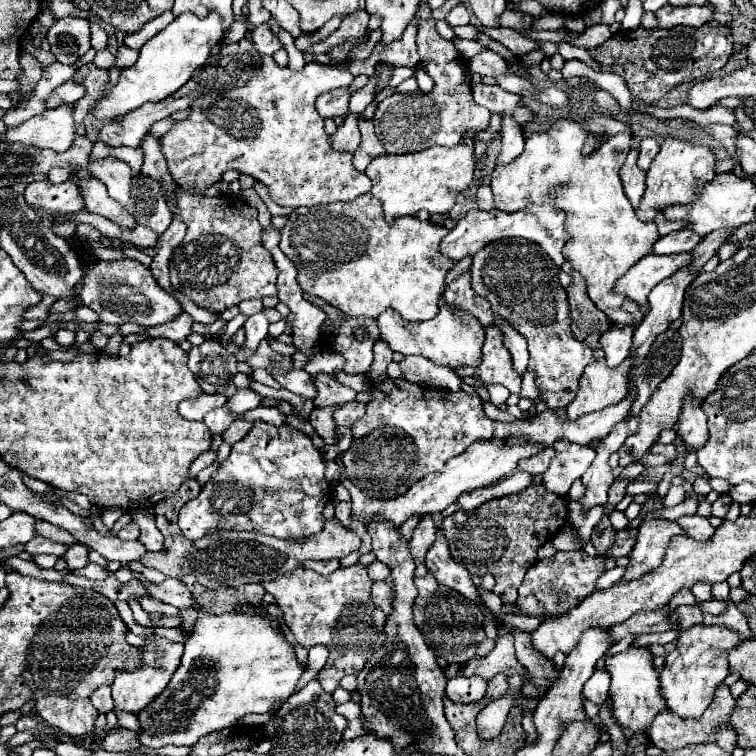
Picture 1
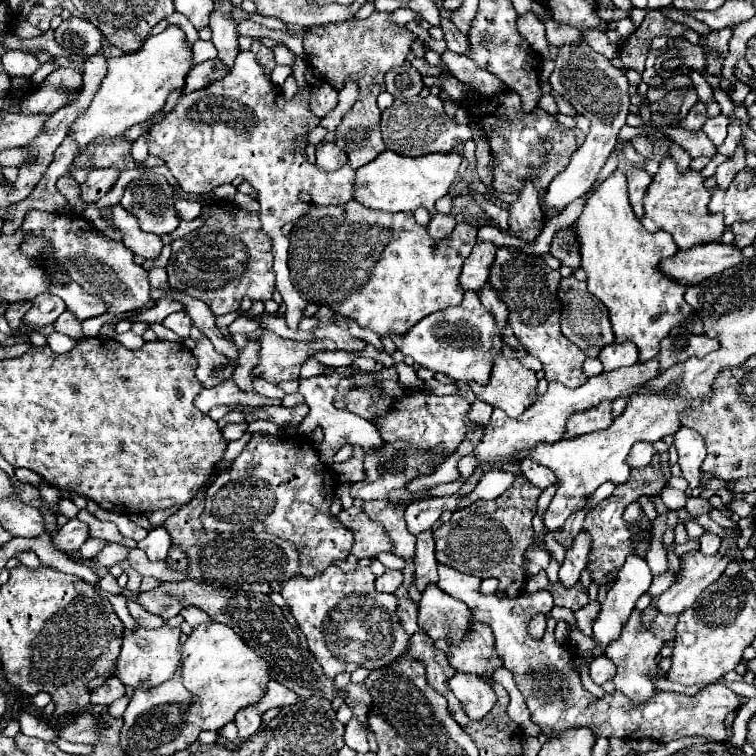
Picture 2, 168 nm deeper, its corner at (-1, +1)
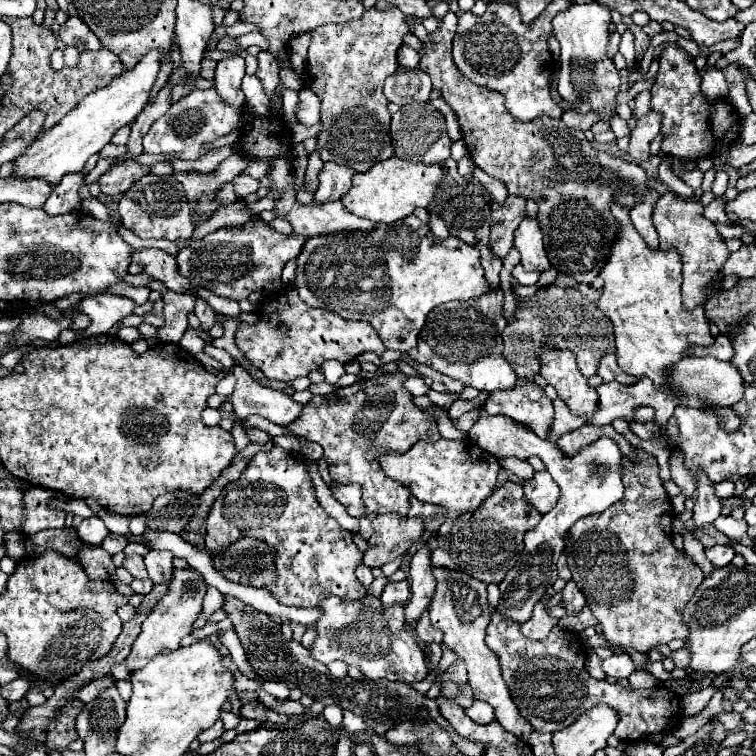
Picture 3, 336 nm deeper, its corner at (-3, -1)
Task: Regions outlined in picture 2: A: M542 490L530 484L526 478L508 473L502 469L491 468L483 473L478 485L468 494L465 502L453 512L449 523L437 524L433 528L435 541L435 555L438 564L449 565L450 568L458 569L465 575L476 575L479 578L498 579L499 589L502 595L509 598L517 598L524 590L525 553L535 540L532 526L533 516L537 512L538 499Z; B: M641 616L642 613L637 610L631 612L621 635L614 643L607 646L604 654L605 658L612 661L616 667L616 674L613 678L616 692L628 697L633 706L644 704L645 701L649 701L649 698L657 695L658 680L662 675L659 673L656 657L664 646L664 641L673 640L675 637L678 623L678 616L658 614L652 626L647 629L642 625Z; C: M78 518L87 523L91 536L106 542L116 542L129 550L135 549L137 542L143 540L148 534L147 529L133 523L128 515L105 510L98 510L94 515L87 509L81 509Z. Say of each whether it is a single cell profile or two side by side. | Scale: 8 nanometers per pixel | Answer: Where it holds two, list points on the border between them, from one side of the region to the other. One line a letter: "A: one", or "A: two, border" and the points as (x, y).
A: two, border (518, 478), (494, 498), (479, 498), (457, 510)
B: one
C: two, border (97, 514), (99, 519), (110, 520), (123, 536), (131, 538), (136, 542)

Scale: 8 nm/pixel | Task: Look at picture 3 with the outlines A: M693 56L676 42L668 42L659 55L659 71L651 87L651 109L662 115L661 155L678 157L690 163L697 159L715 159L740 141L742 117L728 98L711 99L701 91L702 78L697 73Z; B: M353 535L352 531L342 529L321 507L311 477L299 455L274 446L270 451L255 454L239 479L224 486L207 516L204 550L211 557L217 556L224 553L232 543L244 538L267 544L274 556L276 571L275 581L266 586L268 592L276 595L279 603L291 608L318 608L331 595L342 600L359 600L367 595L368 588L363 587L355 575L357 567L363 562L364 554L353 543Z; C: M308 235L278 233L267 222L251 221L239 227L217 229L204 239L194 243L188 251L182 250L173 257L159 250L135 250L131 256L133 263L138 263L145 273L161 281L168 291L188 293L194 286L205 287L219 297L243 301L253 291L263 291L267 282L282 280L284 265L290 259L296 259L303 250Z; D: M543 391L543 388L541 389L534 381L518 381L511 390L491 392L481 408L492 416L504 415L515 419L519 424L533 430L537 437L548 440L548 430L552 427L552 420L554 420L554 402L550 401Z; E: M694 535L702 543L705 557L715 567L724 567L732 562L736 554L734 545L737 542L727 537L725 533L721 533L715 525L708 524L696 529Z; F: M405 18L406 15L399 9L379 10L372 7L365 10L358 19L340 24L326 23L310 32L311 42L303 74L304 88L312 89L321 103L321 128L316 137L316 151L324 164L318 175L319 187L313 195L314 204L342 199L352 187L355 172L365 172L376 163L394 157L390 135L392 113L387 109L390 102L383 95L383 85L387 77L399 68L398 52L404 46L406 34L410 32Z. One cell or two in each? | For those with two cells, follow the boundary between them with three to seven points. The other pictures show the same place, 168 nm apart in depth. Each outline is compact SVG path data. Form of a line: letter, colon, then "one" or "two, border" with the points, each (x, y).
A: one
B: one
C: two, border (176, 257), (177, 270), (193, 286)
D: one
E: two, border (733, 547), (717, 544), (704, 548)
F: two, border (324, 164), (328, 161), (334, 161), (338, 164), (349, 166), (356, 171)

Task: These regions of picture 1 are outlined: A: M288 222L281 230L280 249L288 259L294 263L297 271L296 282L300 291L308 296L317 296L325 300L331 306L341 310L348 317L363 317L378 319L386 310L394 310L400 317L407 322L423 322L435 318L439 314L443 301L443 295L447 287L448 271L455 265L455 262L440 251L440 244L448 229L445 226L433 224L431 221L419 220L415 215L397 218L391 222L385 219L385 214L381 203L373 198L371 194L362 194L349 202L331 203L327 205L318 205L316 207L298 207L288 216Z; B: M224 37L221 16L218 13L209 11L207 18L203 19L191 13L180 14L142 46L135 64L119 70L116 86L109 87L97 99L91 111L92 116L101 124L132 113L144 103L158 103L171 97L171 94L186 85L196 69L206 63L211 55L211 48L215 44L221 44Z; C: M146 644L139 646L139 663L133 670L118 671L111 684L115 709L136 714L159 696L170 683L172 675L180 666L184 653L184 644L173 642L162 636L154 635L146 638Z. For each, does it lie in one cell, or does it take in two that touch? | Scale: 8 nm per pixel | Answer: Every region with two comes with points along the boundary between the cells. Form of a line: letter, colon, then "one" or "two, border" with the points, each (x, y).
A: one
B: one
C: one

